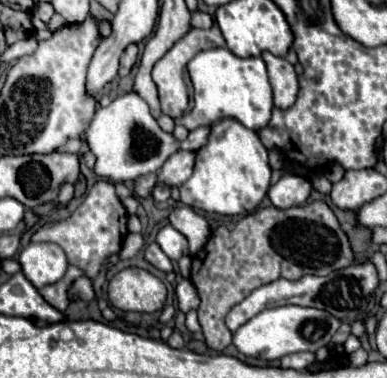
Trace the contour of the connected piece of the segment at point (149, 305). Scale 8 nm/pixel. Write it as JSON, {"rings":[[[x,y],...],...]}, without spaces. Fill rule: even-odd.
{"rings":[[[127,267],[109,281],[109,301],[121,311],[153,313],[163,309],[167,289],[145,269]]]}

